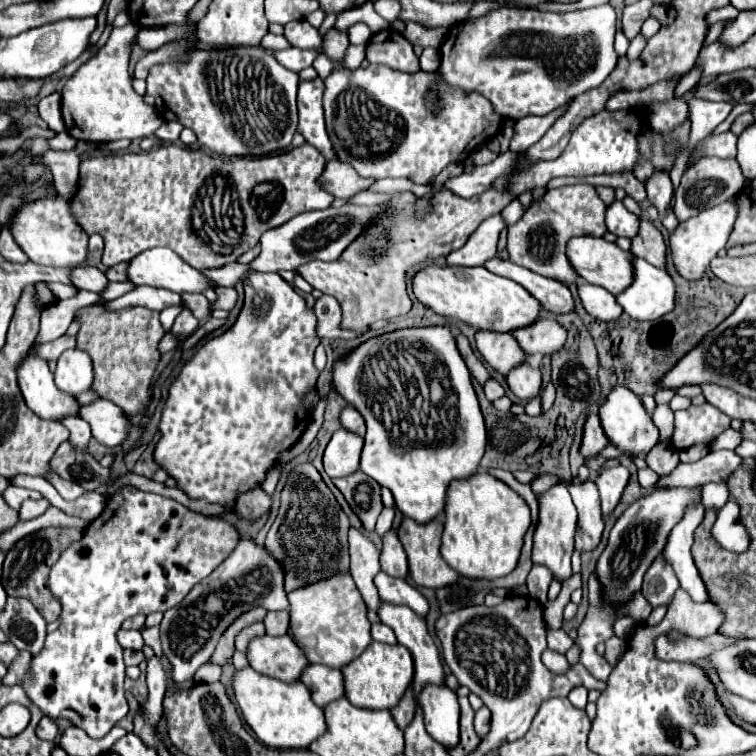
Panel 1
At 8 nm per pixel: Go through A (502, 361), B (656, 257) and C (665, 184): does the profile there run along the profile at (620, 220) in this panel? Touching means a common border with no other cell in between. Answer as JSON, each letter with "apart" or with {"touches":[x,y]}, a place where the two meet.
{"A":"apart","B":{"touches":[639,227]},"C":"apart"}

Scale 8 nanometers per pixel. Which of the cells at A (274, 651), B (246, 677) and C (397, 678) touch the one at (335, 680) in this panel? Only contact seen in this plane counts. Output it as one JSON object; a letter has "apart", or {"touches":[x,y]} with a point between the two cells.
{"A":{"touches":[303,671]},"B":{"touches":[311,695]},"C":{"touches":[343,682]}}

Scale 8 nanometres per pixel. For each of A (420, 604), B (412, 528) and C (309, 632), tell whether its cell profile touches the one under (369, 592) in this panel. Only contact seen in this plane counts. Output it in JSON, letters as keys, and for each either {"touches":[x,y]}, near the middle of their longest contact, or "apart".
{"A":{"touches":[377,587]},"B":"apart","C":{"touches":[360,592]}}

